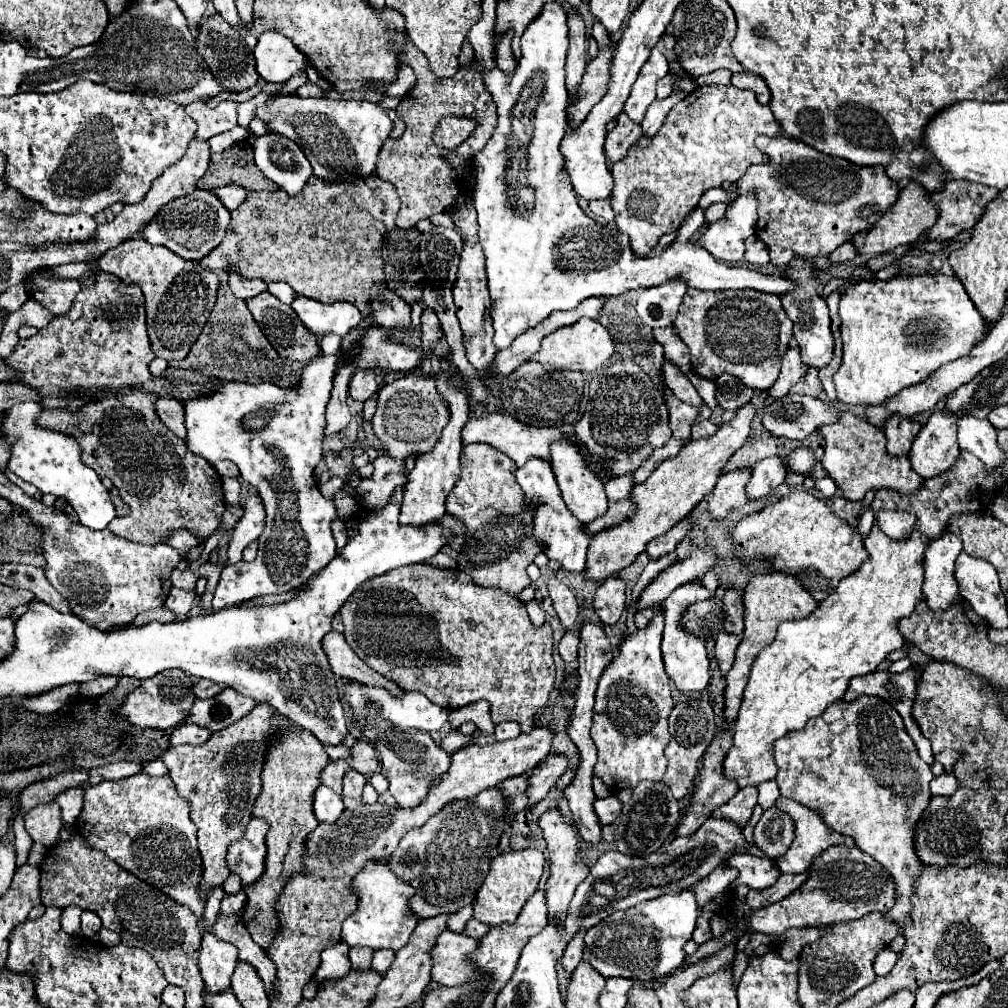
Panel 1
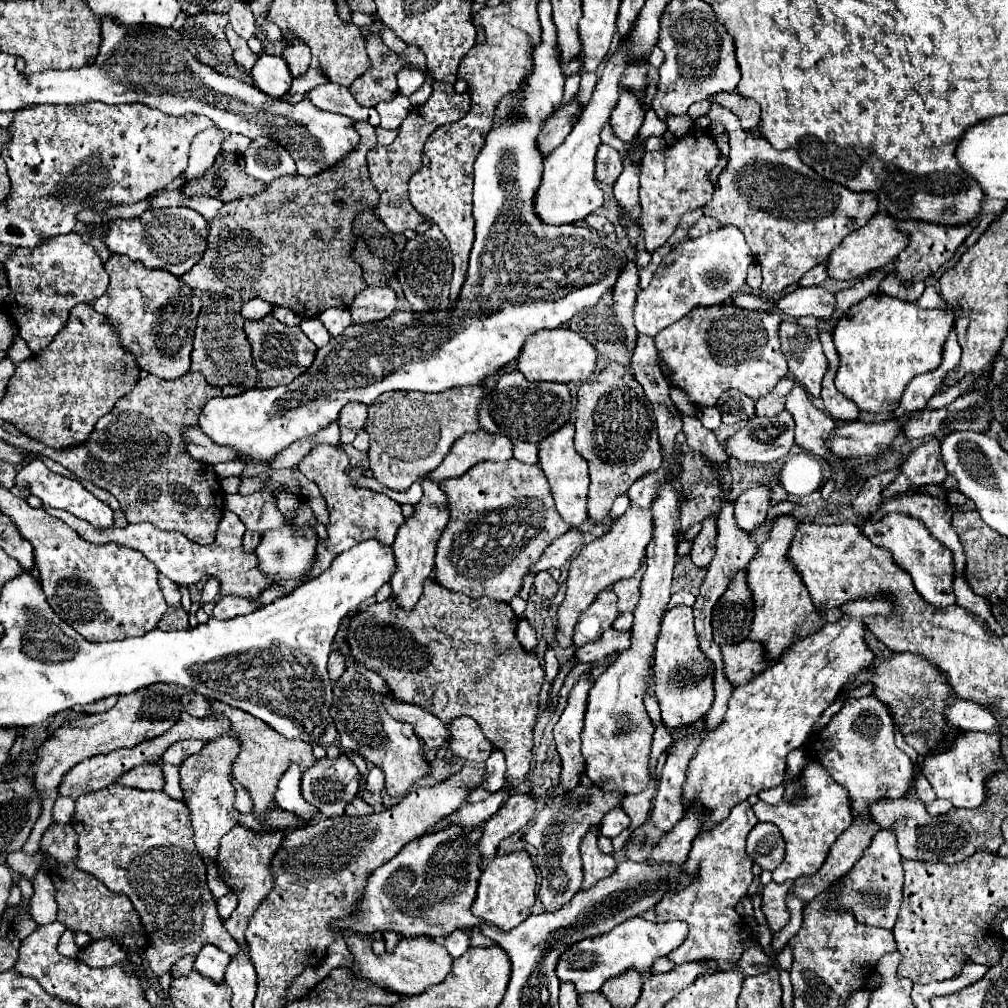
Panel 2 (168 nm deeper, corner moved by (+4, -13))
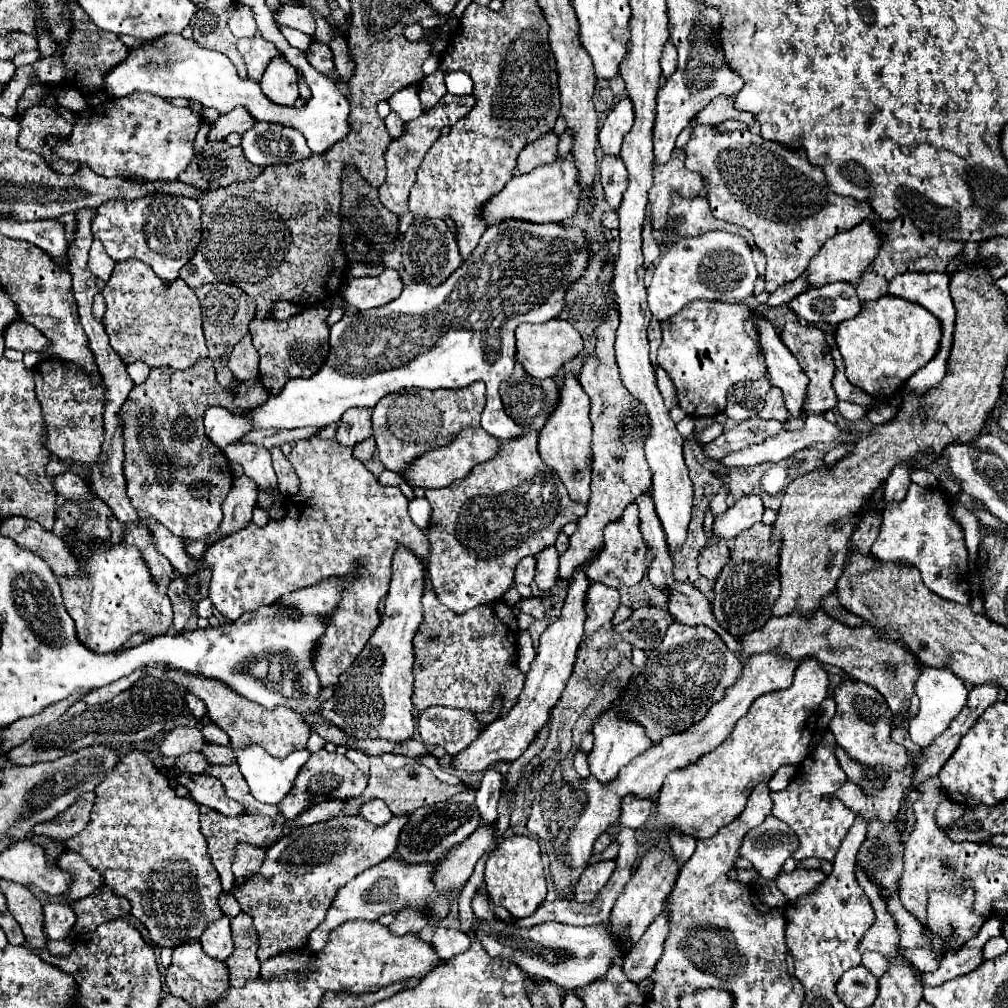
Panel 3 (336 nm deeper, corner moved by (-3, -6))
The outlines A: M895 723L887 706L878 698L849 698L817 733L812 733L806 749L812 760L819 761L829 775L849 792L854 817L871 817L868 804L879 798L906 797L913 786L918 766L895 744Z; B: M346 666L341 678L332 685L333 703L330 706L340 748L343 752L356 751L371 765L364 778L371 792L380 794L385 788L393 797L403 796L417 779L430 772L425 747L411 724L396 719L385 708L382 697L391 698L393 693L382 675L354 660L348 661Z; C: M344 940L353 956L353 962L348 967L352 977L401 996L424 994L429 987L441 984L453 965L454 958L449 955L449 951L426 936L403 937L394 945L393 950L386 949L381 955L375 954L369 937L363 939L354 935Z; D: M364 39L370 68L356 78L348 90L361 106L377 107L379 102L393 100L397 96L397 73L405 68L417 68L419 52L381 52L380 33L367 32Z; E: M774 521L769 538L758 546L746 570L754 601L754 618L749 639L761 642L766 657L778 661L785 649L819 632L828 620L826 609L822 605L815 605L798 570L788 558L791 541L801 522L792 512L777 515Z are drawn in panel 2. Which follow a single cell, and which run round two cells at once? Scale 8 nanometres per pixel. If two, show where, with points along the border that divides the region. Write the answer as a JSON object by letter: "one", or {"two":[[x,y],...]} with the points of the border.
{"A":"one","B":{"two":[[371,765],[376,765],[383,773],[384,787]]},"C":"one","D":"one","E":"one"}

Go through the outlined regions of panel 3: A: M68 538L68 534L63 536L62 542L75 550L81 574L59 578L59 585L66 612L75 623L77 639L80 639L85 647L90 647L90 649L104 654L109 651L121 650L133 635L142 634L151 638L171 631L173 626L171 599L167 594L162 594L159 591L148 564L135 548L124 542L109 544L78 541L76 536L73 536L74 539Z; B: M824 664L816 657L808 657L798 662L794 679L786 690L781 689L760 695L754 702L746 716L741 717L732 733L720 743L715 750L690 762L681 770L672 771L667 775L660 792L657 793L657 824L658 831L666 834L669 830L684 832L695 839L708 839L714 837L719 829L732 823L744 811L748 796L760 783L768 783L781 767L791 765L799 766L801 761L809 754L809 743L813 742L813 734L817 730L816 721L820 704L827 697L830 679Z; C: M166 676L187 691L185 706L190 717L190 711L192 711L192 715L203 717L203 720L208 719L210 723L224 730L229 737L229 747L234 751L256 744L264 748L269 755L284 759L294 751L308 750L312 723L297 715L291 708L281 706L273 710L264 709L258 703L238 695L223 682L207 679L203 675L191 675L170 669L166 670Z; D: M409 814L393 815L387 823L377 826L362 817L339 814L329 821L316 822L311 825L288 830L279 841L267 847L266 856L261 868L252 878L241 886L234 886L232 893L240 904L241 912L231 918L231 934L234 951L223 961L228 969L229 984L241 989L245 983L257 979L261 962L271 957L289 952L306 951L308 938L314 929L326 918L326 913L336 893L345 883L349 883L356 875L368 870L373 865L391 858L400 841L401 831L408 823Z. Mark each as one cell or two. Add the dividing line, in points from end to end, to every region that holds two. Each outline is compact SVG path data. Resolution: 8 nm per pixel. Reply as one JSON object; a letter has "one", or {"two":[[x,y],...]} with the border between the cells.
{"A":"one","B":"one","C":{"two":[[187,692],[192,692],[204,704],[207,718]]},"D":{"two":[[241,912],[243,911],[252,919],[258,940],[256,955],[261,961]]}}

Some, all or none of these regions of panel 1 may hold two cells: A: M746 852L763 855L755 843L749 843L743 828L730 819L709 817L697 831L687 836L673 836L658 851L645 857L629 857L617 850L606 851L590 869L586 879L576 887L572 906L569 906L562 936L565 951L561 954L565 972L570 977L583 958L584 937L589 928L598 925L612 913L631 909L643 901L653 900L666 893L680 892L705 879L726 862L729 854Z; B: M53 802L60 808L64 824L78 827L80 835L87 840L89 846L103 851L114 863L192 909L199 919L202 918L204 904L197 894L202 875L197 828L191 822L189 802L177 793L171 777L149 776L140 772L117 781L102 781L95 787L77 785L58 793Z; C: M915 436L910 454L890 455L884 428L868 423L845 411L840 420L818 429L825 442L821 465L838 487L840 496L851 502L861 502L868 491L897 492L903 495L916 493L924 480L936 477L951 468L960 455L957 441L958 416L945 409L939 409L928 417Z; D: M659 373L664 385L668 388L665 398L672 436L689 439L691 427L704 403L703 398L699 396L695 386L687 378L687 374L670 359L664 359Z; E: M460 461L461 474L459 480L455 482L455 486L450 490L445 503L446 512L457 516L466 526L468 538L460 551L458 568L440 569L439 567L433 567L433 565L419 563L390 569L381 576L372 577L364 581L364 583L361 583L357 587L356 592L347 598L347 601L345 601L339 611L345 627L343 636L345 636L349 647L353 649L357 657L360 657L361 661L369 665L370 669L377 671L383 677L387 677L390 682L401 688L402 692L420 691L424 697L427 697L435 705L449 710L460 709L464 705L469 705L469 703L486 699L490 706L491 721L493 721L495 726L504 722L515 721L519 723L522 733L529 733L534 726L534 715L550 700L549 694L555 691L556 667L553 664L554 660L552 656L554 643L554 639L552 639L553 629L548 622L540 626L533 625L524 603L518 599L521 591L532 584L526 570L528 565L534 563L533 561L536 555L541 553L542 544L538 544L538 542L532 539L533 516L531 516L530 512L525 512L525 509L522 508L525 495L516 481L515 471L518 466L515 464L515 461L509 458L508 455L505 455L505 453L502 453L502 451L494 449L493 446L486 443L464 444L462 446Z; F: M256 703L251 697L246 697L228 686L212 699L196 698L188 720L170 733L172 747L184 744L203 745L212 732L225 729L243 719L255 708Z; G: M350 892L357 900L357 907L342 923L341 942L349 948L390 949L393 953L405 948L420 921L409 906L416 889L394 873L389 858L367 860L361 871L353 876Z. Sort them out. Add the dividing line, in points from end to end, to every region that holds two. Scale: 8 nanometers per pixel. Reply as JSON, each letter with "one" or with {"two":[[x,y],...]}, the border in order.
{"A":{"two":[[586,930],[579,928],[565,944]]},"B":{"two":[[86,786],[83,793],[82,808],[74,824]]},"C":{"two":[[909,454],[908,457],[912,468],[923,480]]},"D":{"two":[[668,390],[679,399],[694,405],[698,409]]},"E":{"two":[[458,568],[461,568],[475,584],[500,588],[517,598]]},"F":{"two":[[184,724],[194,722],[212,731]]},"G":"one"}

